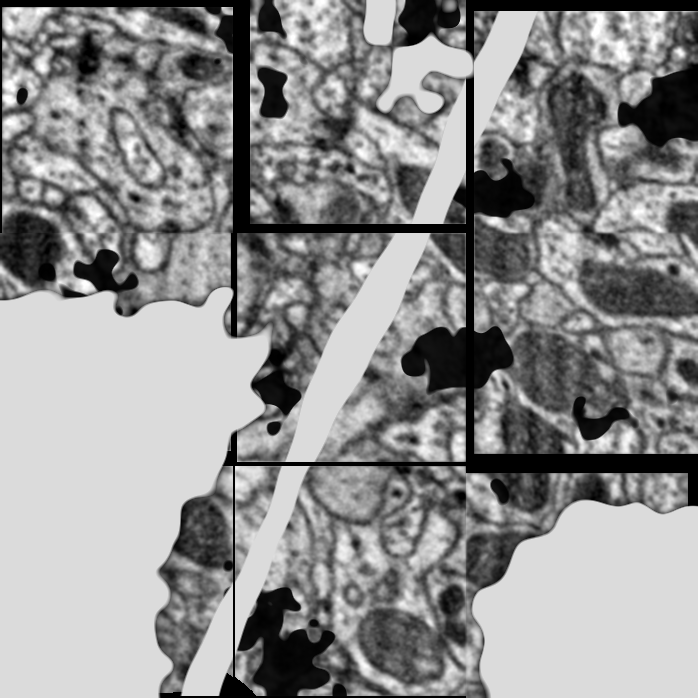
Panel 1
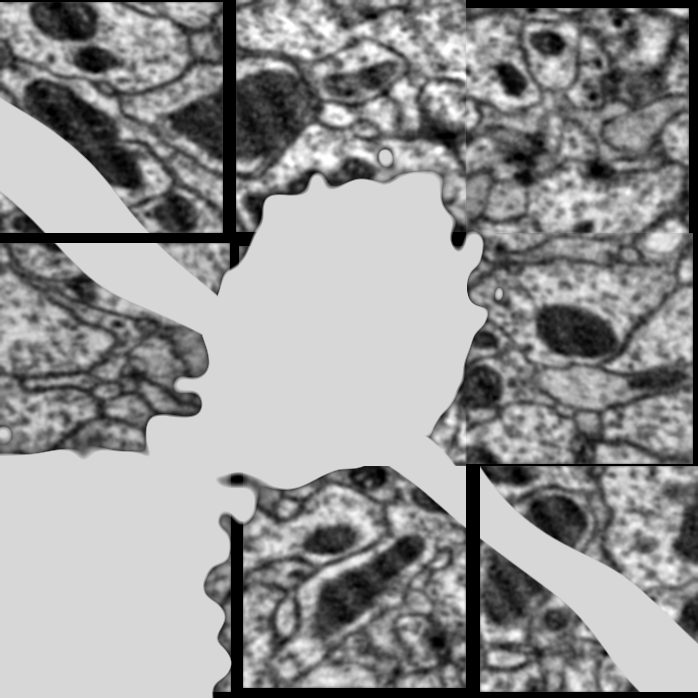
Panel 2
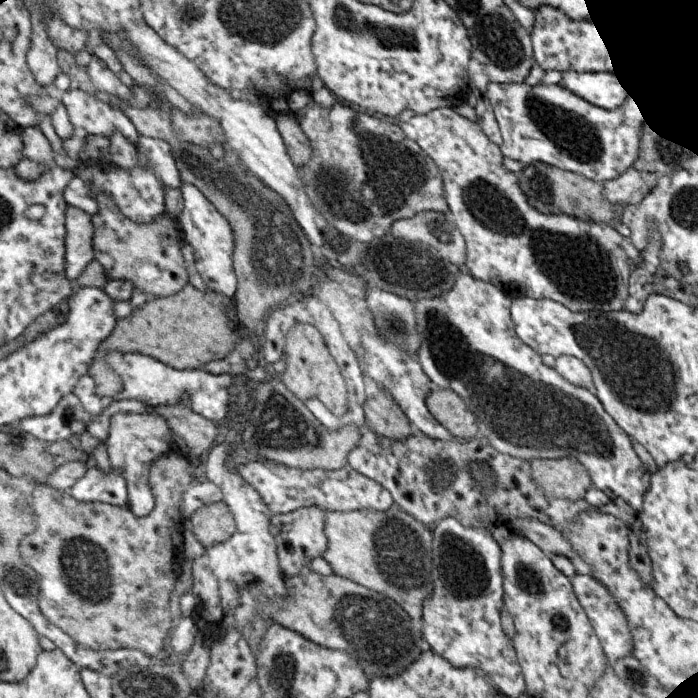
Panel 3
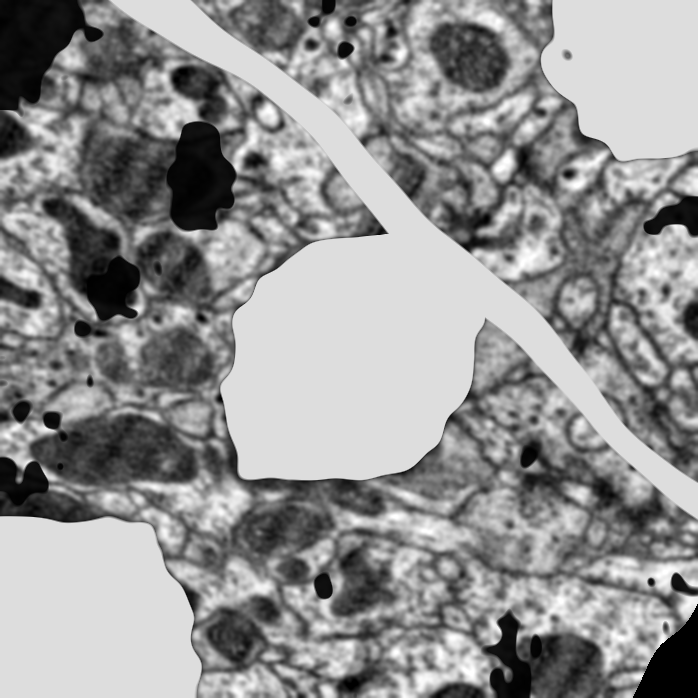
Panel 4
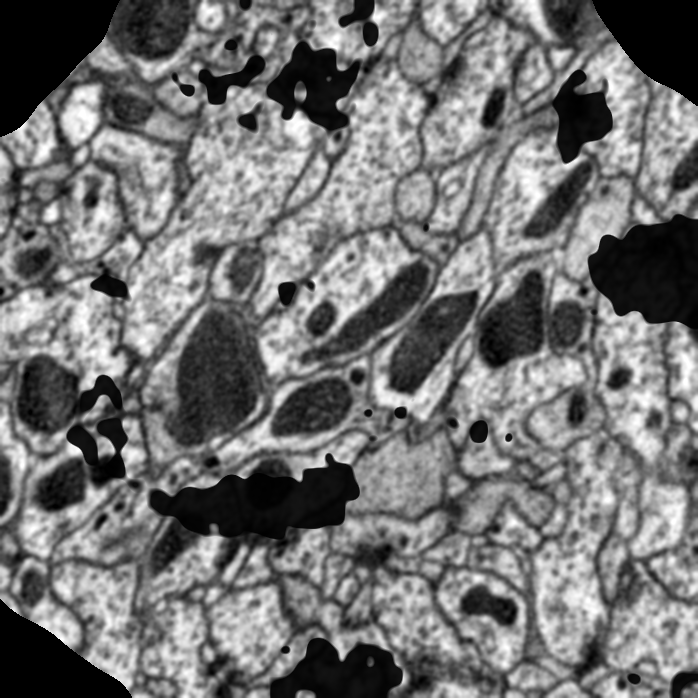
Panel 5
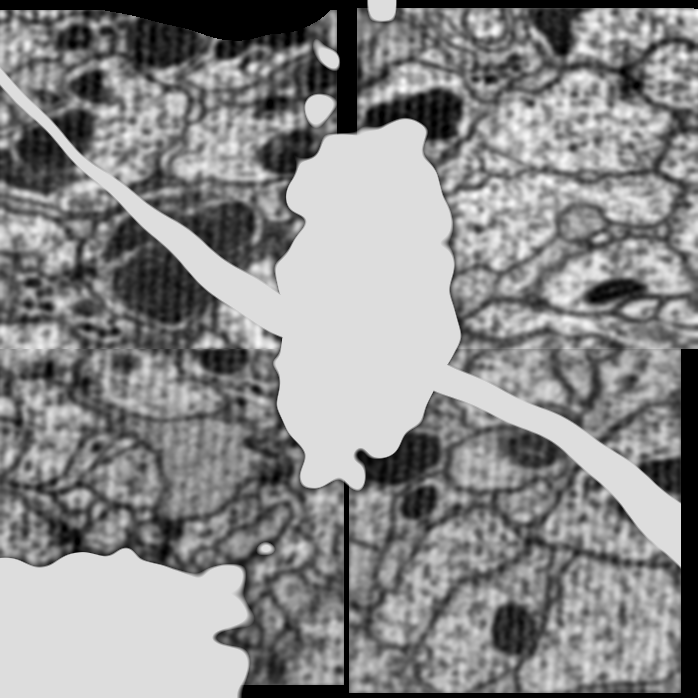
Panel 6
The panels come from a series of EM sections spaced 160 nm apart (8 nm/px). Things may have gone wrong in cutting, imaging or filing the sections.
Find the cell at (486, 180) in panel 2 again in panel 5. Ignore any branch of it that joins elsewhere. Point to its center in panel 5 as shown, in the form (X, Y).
(439, 247)

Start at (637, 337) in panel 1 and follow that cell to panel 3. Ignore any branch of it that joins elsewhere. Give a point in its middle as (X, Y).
(561, 477)

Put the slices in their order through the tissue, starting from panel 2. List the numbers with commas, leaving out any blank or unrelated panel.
2, 5, 6, 3, 4, 1

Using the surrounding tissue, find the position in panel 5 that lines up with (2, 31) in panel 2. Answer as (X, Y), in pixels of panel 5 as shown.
(21, 553)

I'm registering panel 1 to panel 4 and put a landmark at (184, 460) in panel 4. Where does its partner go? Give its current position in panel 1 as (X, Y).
(563, 260)

